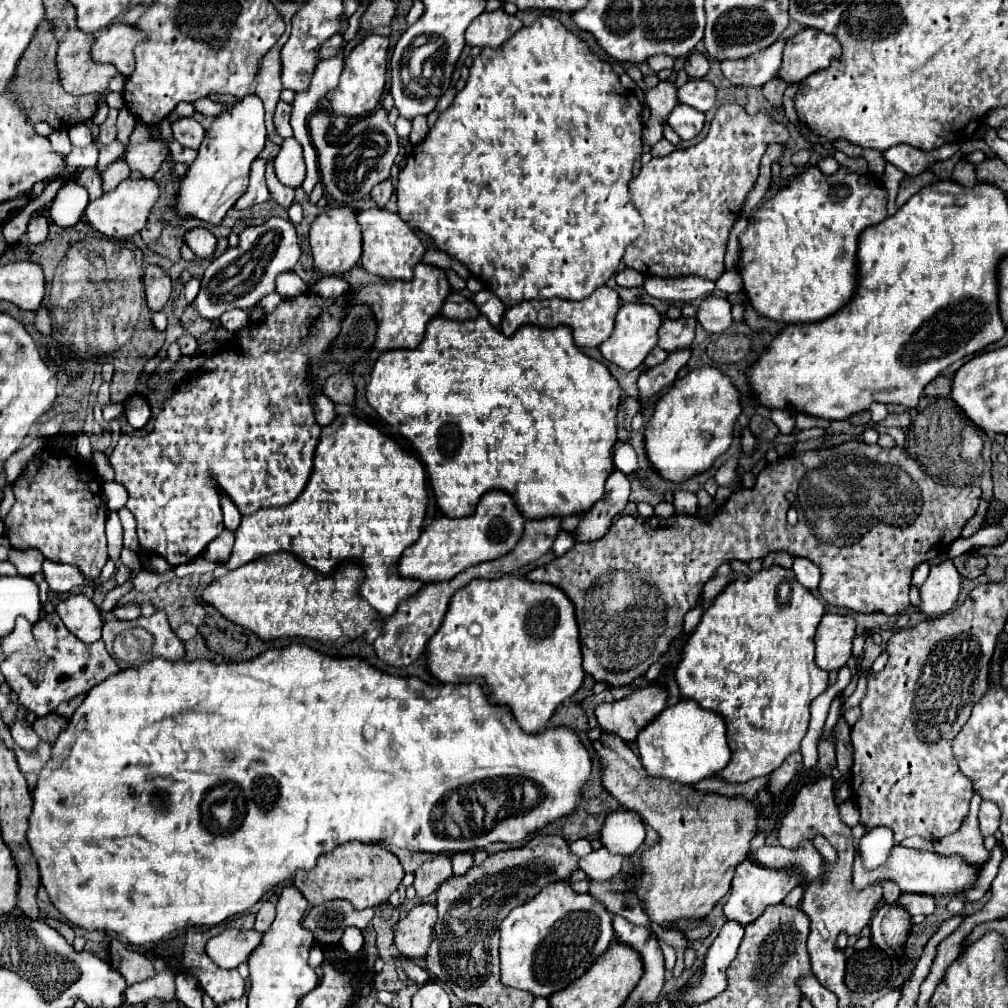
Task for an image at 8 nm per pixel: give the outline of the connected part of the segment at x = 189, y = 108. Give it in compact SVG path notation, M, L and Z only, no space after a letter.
M182 102L182 104L178 104L178 106L174 108L174 112L168 116L168 120L174 122L174 120L178 120L178 118L188 118L188 116L192 116L192 114L194 114L194 106L188 104L188 102Z

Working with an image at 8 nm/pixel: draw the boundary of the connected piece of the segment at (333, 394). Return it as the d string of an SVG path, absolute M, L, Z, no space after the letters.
M336 374L326 380L324 394L334 402L334 404L354 404L356 388L352 382L350 374Z

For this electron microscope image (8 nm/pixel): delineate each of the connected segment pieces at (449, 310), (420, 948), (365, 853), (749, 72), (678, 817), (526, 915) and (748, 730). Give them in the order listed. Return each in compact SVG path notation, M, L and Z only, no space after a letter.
M452 292L442 310L440 316L450 318L450 320L466 320L466 318L476 318L478 316L478 308L474 306L474 302L470 302L466 296L462 296L460 292Z
M432 904L414 906L404 918L394 924L394 944L400 954L410 958L424 958L434 940L436 908Z
M346 842L318 858L316 866L308 872L298 872L294 876L294 886L306 896L306 900L316 906L328 900L348 900L356 910L376 908L378 904L386 902L390 894L398 888L400 880L404 878L404 870L396 854L386 850L380 844L362 844L362 842Z
M786 40L774 42L766 50L752 54L750 58L742 60L726 60L722 62L722 72L732 84L750 84L750 86L764 86L778 74L782 64L782 50Z
M602 734L596 742L592 742L592 746L600 756L604 790L610 792L624 808L638 812L642 820L660 834L660 842L654 846L654 852L642 854L642 874L636 874L632 878L636 886L634 890L642 900L642 906L650 920L660 926L668 926L682 916L706 916L714 908L714 904L718 904L728 894L736 866L750 854L750 842L758 834L760 808L756 808L754 802L742 796L726 798L718 794L700 794L692 786L682 786L666 778L650 776L644 770L638 754L616 734Z
M554 882L544 886L532 900L516 906L500 924L500 970L506 986L532 992L534 996L548 998L580 978L602 956L614 936L612 914L606 906L590 894L576 894L568 882Z
M776 566L760 570L752 578L738 576L704 612L694 634L684 644L674 678L682 698L694 700L698 706L720 714L726 722L732 758L726 770L718 772L716 778L740 784L768 776L790 754L800 750L800 742L808 730L810 702L828 688L828 672L820 670L814 662L814 632L822 616L824 604L798 584L794 572Z

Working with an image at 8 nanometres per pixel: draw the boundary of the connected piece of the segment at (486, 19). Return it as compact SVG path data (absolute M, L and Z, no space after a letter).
M504 10L482 12L466 30L466 44L470 46L502 46L512 34L522 28L522 22L516 16L506 14Z

